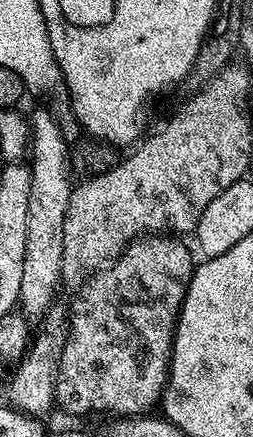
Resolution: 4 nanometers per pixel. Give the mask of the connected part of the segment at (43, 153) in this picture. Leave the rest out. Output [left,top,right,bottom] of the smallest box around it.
[18,107,72,317]

